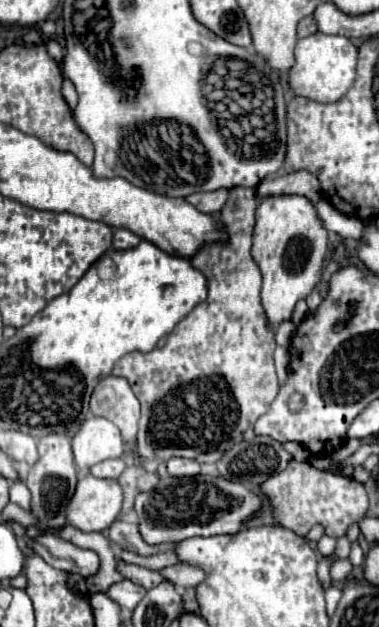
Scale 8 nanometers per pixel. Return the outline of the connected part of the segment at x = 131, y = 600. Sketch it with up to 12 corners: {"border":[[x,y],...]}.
{"border":[[128,579],[106,593],[124,611],[134,611],[146,589]]}

